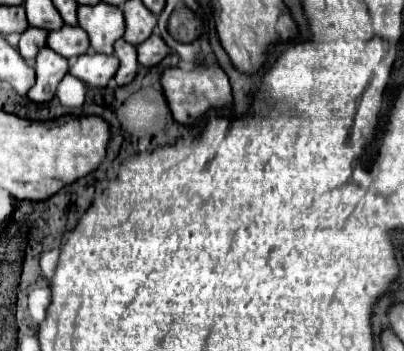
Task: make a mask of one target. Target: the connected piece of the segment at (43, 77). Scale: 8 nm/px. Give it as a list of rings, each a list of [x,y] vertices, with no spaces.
[[[49,47],[41,49],[35,61],[35,71],[37,71],[37,83],[29,89],[27,97],[31,101],[43,103],[43,101],[51,101],[55,97],[57,85],[61,83],[61,79],[67,75],[67,59],[57,55],[55,51],[51,51]]]

